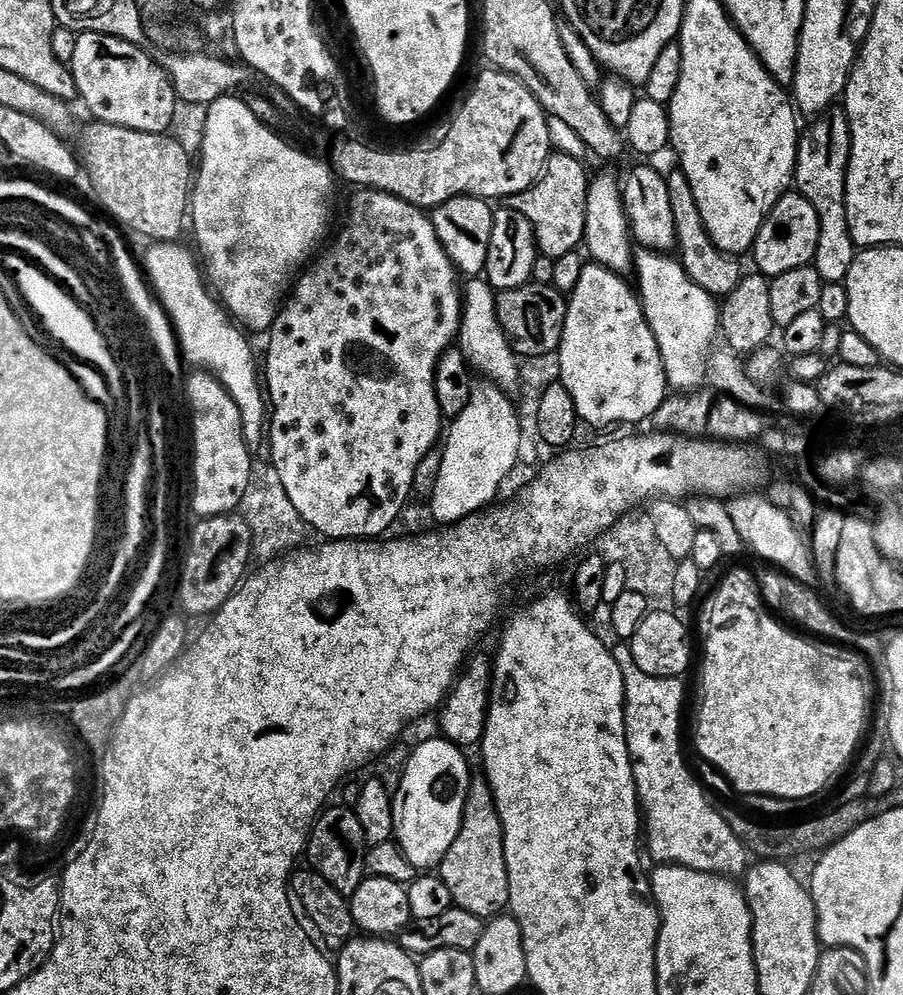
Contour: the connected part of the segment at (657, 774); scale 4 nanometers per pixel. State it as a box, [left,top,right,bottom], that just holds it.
[612,642,750,878]

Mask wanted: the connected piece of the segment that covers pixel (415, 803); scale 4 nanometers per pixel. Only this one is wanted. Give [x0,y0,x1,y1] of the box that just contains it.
[392,738,470,870]

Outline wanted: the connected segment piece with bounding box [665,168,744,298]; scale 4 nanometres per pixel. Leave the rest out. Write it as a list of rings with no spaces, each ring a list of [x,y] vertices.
[[[678,168],[670,171],[665,177],[667,189],[670,193],[670,206],[674,215],[675,234],[677,243],[678,259],[687,272],[687,276],[698,286],[710,293],[714,298],[727,297],[740,282],[744,270],[741,270],[739,259],[720,252],[714,246],[709,232],[702,222],[701,214],[698,213],[697,202],[690,188],[689,180],[684,172]]]

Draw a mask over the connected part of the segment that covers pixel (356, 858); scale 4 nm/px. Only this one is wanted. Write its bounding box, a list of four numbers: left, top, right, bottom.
[306,806,366,898]

